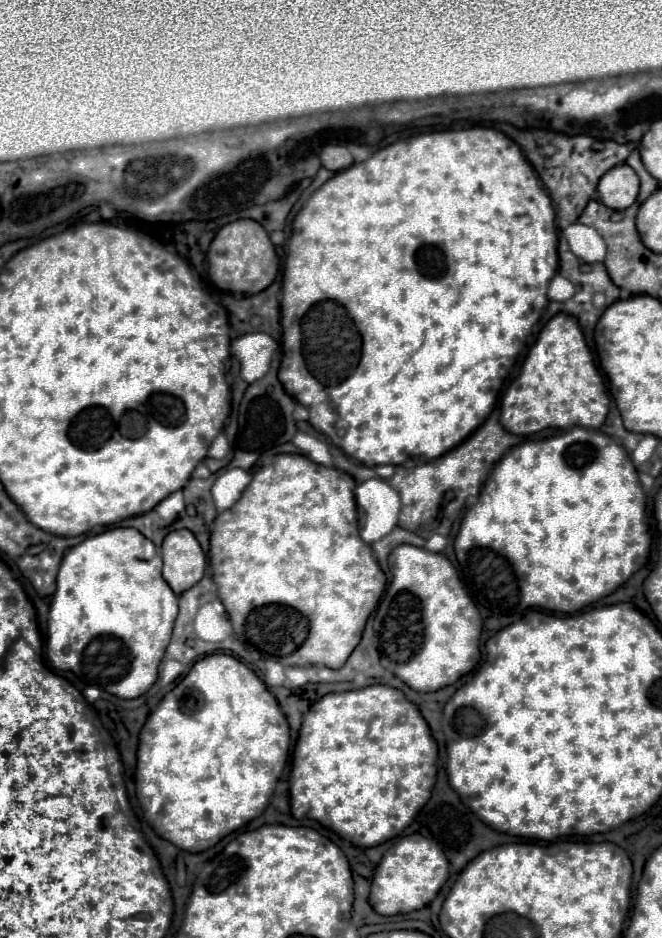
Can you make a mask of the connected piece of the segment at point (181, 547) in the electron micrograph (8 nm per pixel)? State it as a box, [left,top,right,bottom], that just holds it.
[161,529,206,595]

